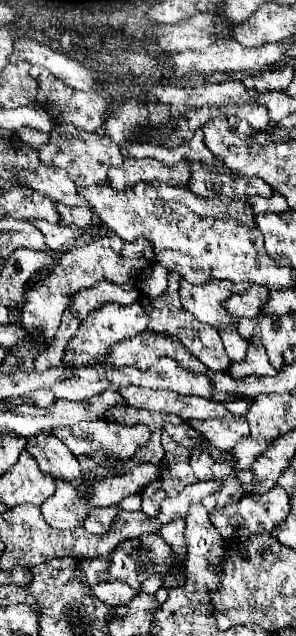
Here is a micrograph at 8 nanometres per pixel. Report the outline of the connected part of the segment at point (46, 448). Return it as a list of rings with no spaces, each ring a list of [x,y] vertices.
[[[43,432],[33,440],[27,442],[29,454],[35,456],[41,472],[53,476],[55,480],[63,482],[73,482],[75,478],[81,478],[81,468],[77,458],[63,446],[59,438],[55,438],[49,432]]]

